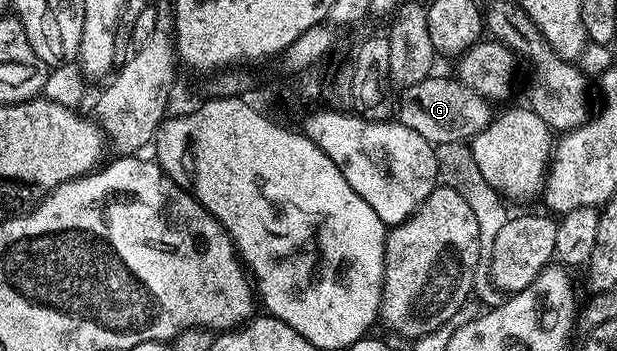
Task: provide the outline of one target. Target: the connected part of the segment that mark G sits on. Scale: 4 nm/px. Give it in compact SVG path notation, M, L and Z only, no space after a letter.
M430 75L415 85L404 87L401 104L397 106L397 116L403 126L420 133L432 146L451 148L481 133L492 120L493 106L473 88L460 82L458 77L436 76Z

